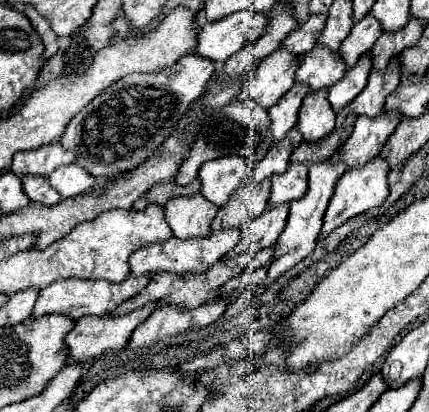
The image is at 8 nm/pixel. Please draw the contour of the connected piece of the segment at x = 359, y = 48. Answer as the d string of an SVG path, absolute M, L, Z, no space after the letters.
M364 16L360 22L356 22L350 30L350 34L346 36L346 40L340 46L340 54L346 62L346 66L354 66L358 62L358 58L372 50L374 42L380 36L380 22L372 20L370 16Z

